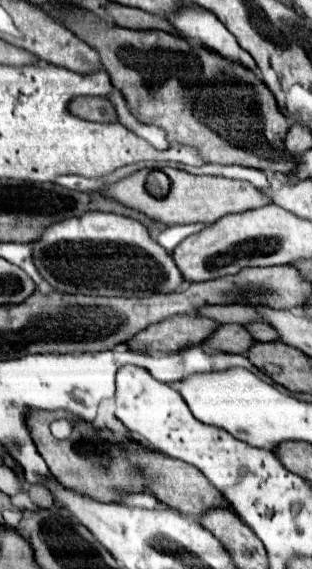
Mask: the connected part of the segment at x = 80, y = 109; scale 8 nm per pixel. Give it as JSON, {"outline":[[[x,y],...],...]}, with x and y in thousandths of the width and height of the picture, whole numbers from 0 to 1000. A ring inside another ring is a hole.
{"outline":[[[244,170],[224,181],[224,195],[276,213],[327,213],[327,216],[372,213],[372,192],[340,170]]]}

